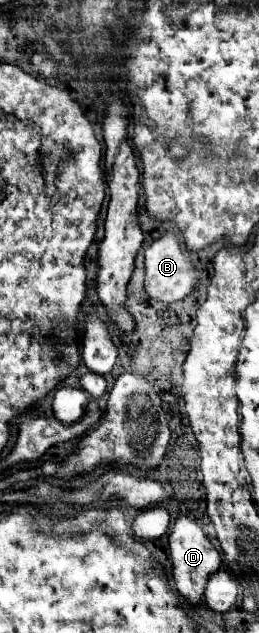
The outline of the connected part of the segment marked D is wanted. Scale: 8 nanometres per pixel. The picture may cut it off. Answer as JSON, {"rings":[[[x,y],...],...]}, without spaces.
{"rings":[[[179,516],[169,534],[169,550],[171,550],[171,562],[173,562],[173,578],[175,578],[179,594],[189,604],[199,606],[203,602],[203,594],[205,594],[209,576],[221,568],[221,556],[217,548],[209,542],[205,532],[191,518]]]}

